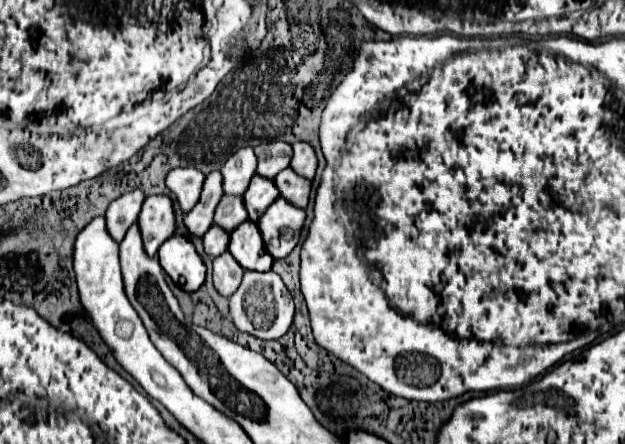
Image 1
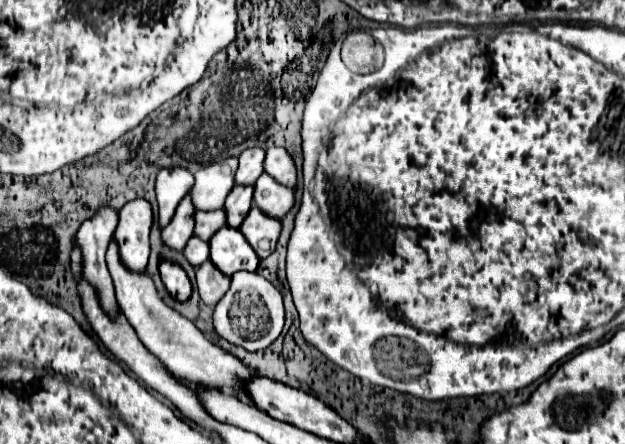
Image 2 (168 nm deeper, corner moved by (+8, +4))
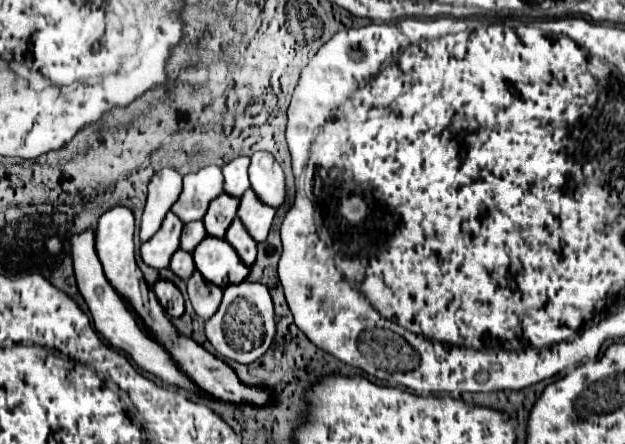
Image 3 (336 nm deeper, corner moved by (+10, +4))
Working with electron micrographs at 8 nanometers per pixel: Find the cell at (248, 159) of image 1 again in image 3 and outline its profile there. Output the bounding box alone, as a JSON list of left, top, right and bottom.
[172,166,224,224]

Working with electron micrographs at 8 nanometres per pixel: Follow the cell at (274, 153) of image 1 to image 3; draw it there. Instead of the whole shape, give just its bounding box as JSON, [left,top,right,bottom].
[222,156,250,198]

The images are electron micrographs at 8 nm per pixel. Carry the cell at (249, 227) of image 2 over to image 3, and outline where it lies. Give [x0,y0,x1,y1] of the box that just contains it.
[226,218,256,266]

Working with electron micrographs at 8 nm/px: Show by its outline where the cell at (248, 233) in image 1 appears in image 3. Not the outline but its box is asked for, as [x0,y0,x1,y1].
[192,236,248,288]

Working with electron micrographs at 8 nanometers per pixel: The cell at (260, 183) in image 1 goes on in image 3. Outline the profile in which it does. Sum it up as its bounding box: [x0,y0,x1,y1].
[204,194,238,238]

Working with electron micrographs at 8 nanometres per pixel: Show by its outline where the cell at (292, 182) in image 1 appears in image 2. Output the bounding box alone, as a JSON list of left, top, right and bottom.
[254,176,294,220]

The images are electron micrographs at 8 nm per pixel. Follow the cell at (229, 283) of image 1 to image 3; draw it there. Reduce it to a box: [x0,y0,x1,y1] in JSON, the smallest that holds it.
[188,270,222,318]

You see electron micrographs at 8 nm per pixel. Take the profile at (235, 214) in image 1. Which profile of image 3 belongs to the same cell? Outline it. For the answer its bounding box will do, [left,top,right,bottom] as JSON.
[180,220,206,252]

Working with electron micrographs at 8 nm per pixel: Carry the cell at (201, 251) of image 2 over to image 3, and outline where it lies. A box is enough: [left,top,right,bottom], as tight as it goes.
[170,250,194,278]

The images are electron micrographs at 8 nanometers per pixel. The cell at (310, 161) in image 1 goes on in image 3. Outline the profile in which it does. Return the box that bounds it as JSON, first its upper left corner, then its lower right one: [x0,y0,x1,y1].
[248,152,284,208]

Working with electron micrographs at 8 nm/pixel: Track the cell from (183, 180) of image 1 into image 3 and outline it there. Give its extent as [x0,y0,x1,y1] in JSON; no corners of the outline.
[140,168,182,242]

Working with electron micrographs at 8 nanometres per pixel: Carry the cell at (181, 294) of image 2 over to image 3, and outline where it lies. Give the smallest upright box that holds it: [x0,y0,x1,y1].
[154,280,184,316]

